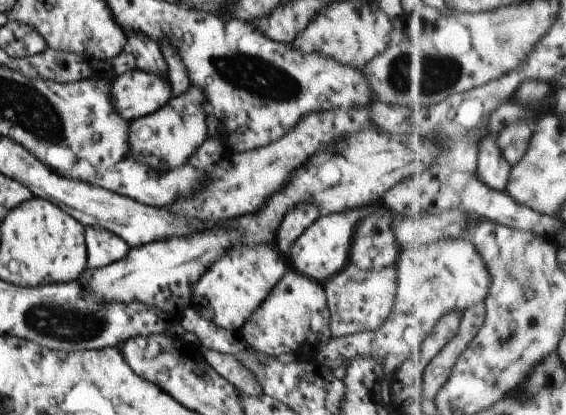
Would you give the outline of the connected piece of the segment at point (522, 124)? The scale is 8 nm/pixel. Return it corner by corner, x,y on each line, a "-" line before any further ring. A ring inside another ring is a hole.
519,121
517,125
506,126
499,136
501,149
505,157
515,166
521,163
528,154
531,146
531,139
534,139
535,131
526,121

